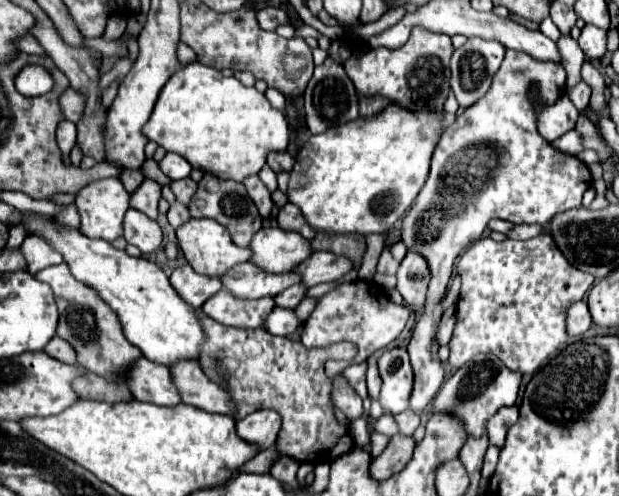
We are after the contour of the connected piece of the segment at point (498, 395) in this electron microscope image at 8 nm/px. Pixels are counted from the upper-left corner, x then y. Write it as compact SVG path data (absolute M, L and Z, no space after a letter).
M479 353L461 369L457 369L439 389L437 397L431 403L433 413L437 415L451 415L463 423L465 435L473 439L481 439L487 433L487 423L495 411L501 407L513 407L519 393L521 375L509 371L495 355Z

